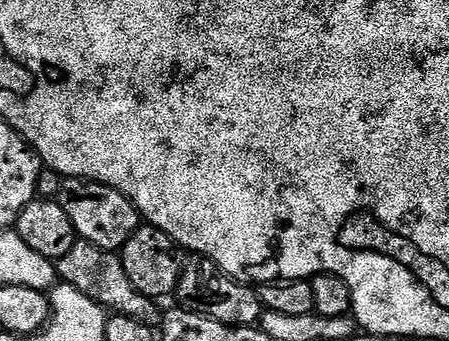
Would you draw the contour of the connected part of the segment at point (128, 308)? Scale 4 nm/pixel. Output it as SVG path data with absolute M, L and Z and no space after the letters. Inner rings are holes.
M79 241L72 245L72 249L68 249L68 253L64 253L64 257L57 259L56 275L61 282L63 279L68 286L75 287L78 295L87 295L91 302L101 303L103 308L111 312L136 317L151 325L159 322L159 304L144 293L137 291L132 281L128 281L124 273L121 254L105 251L91 243Z

